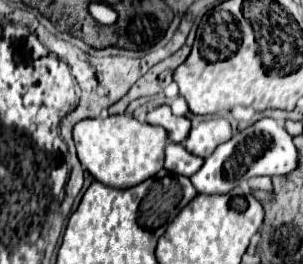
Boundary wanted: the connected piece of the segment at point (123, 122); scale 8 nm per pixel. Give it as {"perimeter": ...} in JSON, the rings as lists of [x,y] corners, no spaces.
{"perimeter":[[[117,114],[77,122],[73,128],[73,140],[81,166],[97,182],[115,188],[129,188],[155,176],[163,168],[163,148],[167,144],[167,132],[161,126],[141,124],[129,114]]]}

